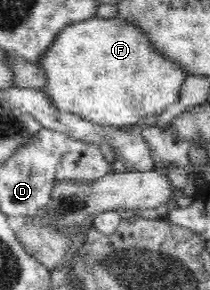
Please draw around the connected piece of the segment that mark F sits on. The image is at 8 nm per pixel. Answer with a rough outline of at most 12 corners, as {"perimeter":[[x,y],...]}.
{"perimeter":[[123,19],[63,26],[37,58],[61,112],[124,129],[188,75]]}

